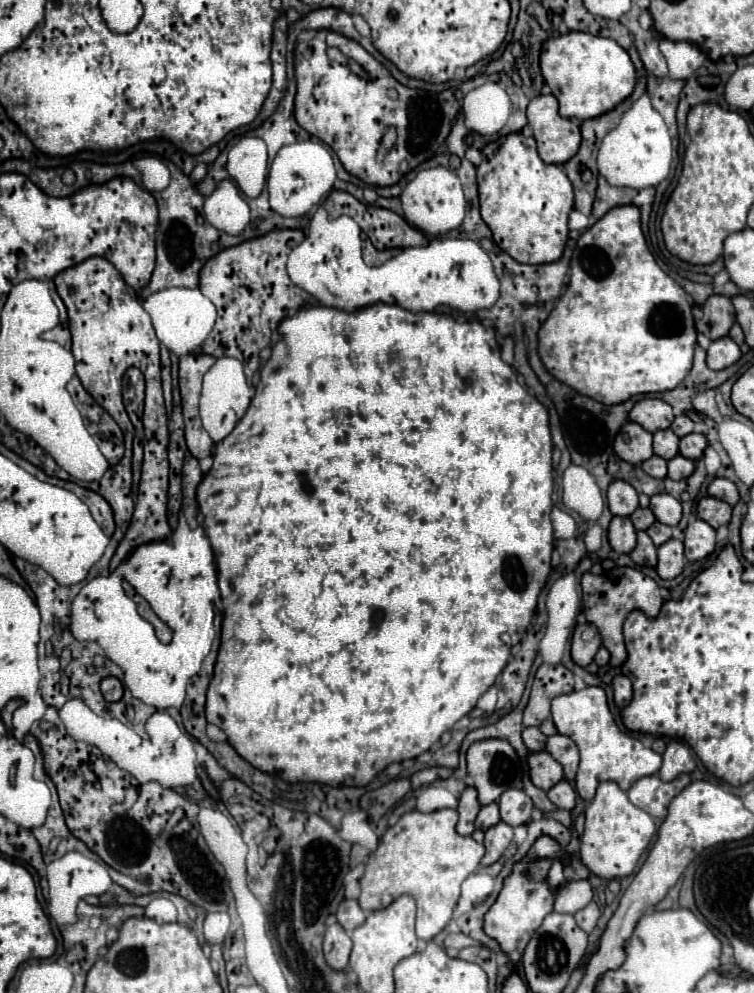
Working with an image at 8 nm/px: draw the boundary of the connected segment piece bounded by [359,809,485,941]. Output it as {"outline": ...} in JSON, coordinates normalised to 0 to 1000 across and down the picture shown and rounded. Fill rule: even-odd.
{"outline":[[[582,815],[574,819],[542,817],[511,837],[503,853],[489,861],[484,879],[476,887],[476,911],[484,919],[513,913],[529,901],[545,901],[553,907],[553,944],[574,946],[598,927],[611,889],[635,873],[643,853],[627,843],[606,841],[606,817]]]}

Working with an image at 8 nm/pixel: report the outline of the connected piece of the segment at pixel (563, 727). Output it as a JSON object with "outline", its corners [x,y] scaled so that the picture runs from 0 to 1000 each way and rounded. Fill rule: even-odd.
{"outline":[[[776,692],[773,696],[741,700],[739,704],[733,704],[731,718],[739,736],[757,742],[771,756],[771,770],[763,782],[763,795],[779,809],[786,805],[794,787],[813,787],[826,797],[832,797],[845,784],[869,780],[874,776],[877,760],[855,752],[847,744],[840,744],[821,736],[805,712],[805,700],[797,692]]]}

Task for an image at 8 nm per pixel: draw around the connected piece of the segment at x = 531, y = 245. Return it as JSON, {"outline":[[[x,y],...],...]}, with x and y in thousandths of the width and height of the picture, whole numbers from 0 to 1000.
{"outline":[[[678,134],[664,142],[646,144],[638,150],[641,162],[633,166],[633,188],[635,188],[635,204],[638,219],[649,227],[654,235],[654,243],[664,253],[686,261],[688,265],[731,265],[747,257],[747,249],[752,243],[752,219],[760,210],[760,188],[744,166],[725,166],[712,156],[712,146],[707,138],[696,138],[694,134]]]}

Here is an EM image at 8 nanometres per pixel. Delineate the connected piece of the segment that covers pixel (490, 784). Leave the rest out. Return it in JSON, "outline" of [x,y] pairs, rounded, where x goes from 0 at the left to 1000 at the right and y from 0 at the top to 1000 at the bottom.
{"outline":[[[643,744],[643,746],[627,748],[619,756],[619,778],[630,787],[630,795],[635,799],[638,811],[649,811],[659,807],[664,799],[670,799],[678,793],[691,793],[691,782],[694,782],[691,766],[683,754],[678,752],[678,748],[670,744]]]}

